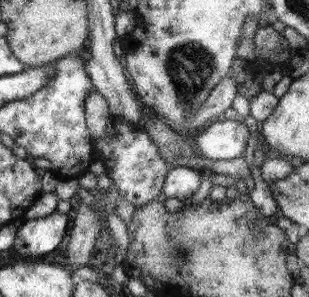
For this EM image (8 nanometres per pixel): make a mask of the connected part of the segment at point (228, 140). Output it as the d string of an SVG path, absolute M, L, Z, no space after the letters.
M240 120L214 121L207 130L197 133L201 157L210 160L231 160L245 154L249 130Z

